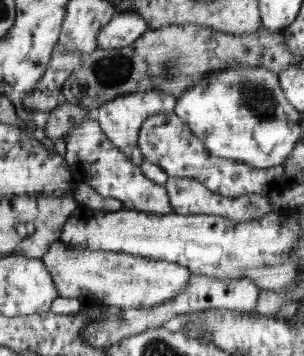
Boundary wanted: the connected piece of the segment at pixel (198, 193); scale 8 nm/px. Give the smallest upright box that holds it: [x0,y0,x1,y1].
[165,177,273,223]

